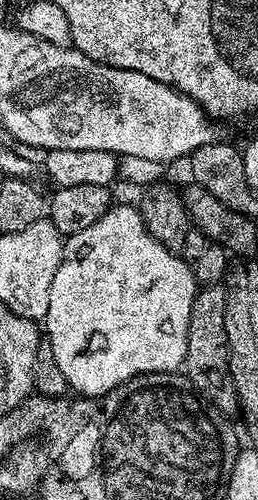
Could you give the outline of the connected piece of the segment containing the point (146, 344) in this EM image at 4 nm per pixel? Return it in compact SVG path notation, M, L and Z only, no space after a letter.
M114 205L107 213L103 213L103 217L99 217L99 221L95 221L95 225L83 229L83 233L68 236L65 239L61 264L55 273L55 281L51 281L51 301L47 305L43 331L55 353L55 362L59 364L63 377L67 377L70 388L81 397L104 397L111 389L123 385L128 379L133 379L137 375L150 375L160 371L176 372L185 361L187 325L191 321L191 305L198 290L199 284L193 275L192 266L186 263L180 254L168 251L163 245L159 245L159 241L155 241L155 237L151 237L151 233L147 233L147 225L143 225L143 217L136 206Z

